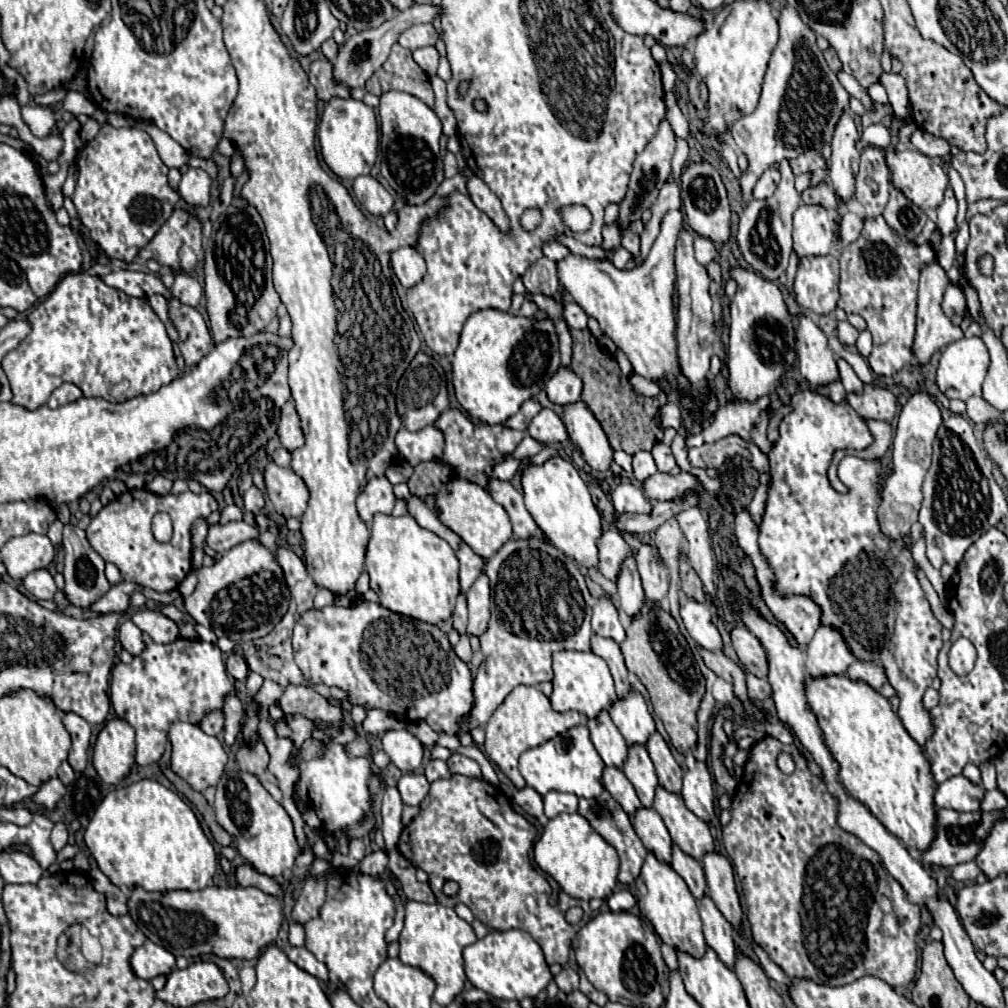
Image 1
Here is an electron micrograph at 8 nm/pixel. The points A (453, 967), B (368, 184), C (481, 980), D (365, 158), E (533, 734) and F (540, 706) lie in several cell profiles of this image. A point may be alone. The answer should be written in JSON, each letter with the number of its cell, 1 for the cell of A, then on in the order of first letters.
{"A":1,"B":2,"C":3,"D":4,"E":5,"F":5}

